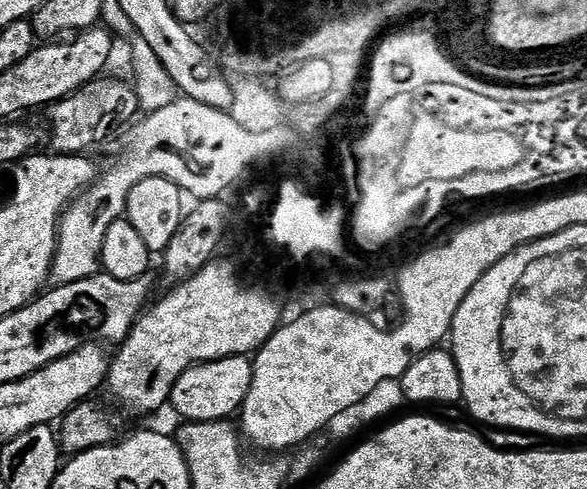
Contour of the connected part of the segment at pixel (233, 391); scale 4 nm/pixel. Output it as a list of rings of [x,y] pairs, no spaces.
[[[229,356],[223,360],[210,360],[206,364],[194,364],[184,374],[180,374],[180,378],[176,382],[176,386],[172,390],[168,404],[174,412],[186,422],[216,422],[217,420],[229,421],[230,415],[237,413],[243,402],[246,400],[248,390],[252,386],[252,374],[254,373],[254,365],[250,356]]]

